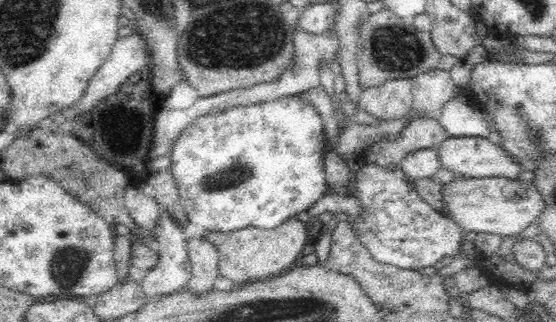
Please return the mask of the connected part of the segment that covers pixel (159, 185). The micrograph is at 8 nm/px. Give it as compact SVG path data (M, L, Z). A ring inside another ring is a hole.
M169 168L159 170L156 174L149 175L145 183L155 189L154 198L161 209L171 214L177 223L186 222L185 210L181 203L179 188Z

